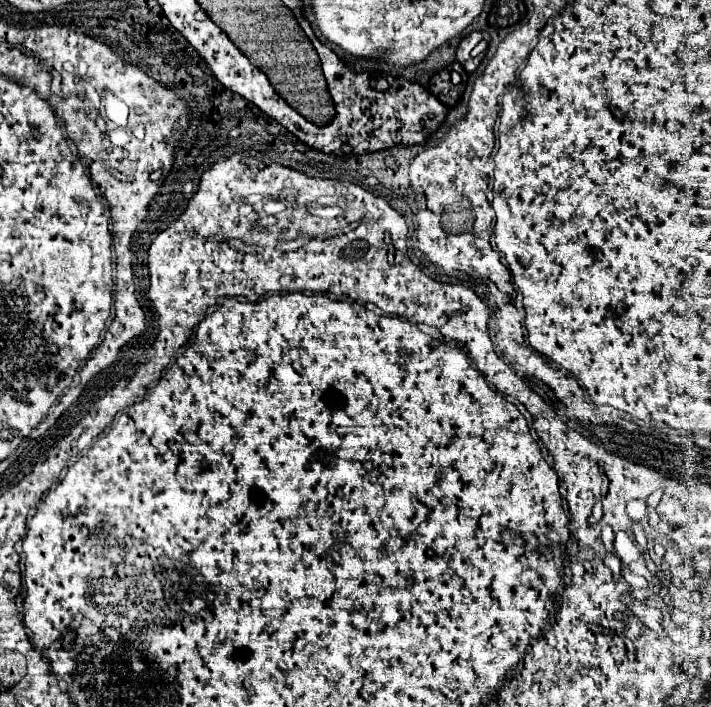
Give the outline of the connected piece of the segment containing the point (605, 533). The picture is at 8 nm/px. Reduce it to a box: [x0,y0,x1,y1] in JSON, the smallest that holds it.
[599,523,615,565]

